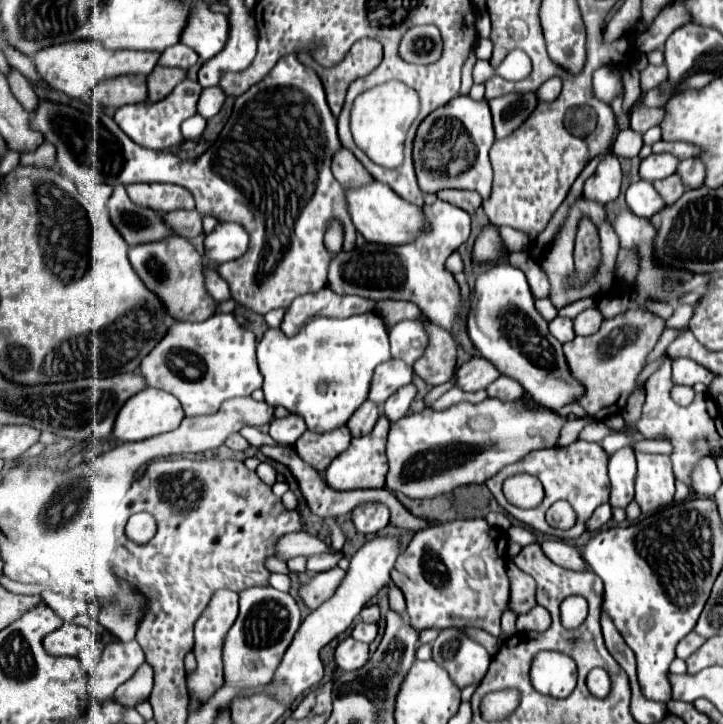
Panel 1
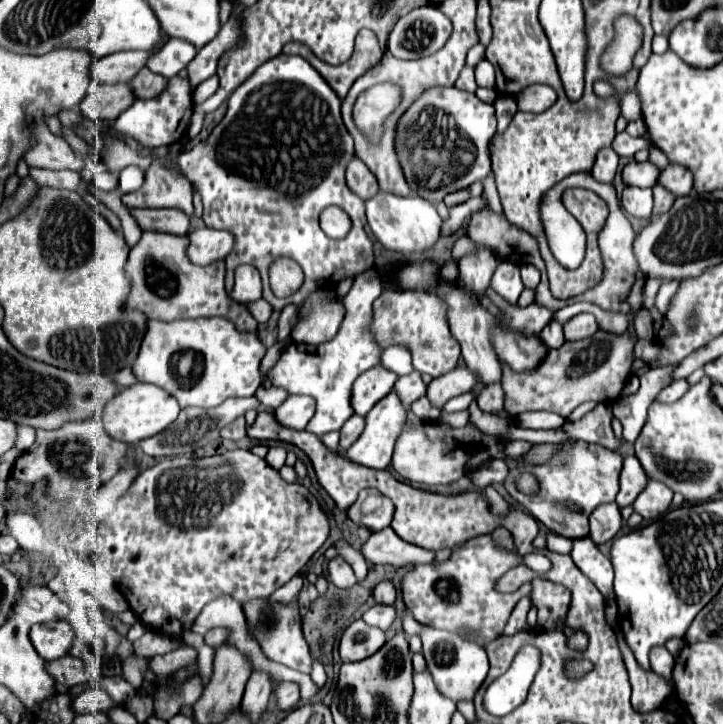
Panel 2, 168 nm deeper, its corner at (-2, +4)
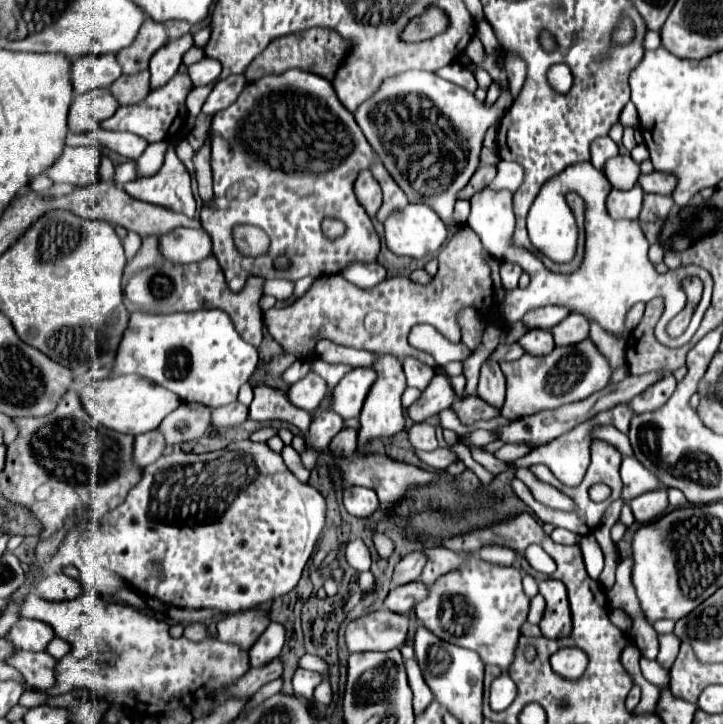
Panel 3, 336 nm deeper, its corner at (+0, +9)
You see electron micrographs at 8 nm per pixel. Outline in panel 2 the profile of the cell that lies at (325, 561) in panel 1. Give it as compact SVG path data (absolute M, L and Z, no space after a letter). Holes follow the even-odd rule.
M393 528L373 532L363 544L363 556L373 564L391 564L395 568L413 568L417 564L433 564L435 560L435 552L403 542Z

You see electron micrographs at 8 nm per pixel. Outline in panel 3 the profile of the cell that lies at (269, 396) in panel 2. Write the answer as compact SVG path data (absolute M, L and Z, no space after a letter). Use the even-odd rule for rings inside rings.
M301 359L295 361L295 363L293 363L285 373L283 373L283 383L285 383L285 387L297 383L297 381L303 379L307 373L309 373L309 371L307 371L307 363L303 363Z

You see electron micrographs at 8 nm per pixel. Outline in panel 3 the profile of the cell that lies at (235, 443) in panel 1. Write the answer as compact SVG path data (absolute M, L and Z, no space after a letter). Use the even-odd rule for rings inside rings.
M239 401L213 409L213 425L217 427L239 427L247 421L247 407Z

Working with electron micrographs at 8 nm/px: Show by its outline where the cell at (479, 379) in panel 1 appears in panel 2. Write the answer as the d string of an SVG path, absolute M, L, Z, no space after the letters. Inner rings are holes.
M459 366L439 378L433 378L427 386L427 398L435 408L443 408L445 400L463 392L471 392L473 388L477 388L475 374L467 366Z

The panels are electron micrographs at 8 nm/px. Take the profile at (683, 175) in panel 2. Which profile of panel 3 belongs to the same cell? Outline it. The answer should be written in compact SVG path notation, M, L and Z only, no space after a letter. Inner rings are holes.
M653 171L647 175L639 177L639 185L643 187L645 193L659 193L659 195L671 195L675 189L675 181L677 177L671 173L663 173L663 171Z

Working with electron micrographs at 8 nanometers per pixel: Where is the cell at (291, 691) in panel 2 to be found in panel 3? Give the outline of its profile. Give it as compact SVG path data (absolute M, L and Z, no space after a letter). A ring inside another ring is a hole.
M297 669L293 675L293 687L295 687L295 695L297 697L313 697L313 689L327 679L327 675L323 673L315 673L315 671L305 671L305 669Z

